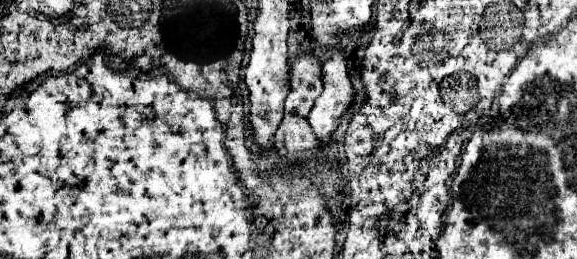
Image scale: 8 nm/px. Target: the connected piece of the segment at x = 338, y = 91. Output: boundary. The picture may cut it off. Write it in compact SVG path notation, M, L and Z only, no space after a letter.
M337 49L329 61L323 63L323 93L307 117L311 129L321 143L329 143L331 133L337 129L341 115L353 101L353 87L347 75L347 61L343 49Z

